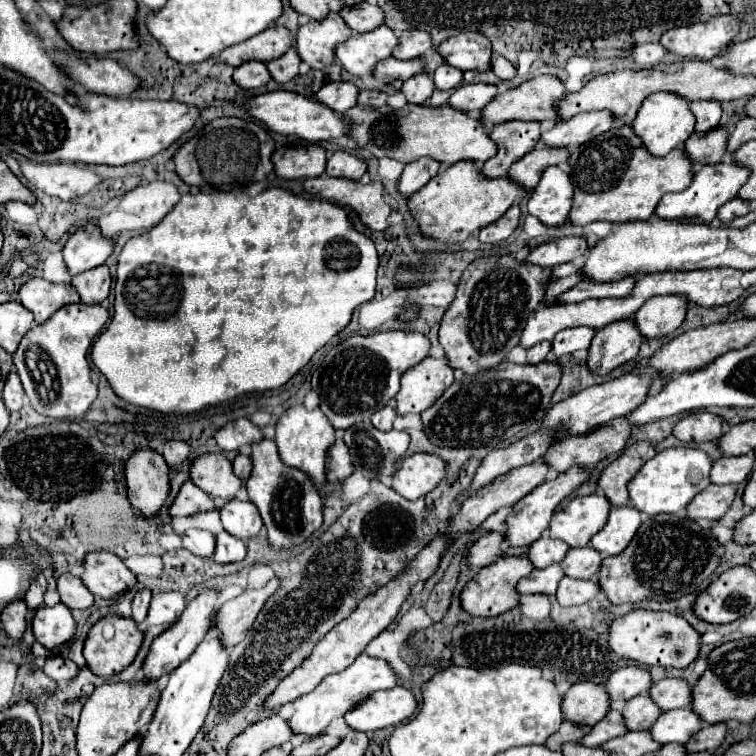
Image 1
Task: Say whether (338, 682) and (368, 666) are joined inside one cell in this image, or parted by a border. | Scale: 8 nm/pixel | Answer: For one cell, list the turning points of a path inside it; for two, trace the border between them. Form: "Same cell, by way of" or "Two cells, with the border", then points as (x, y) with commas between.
Same cell, by way of (353, 674)

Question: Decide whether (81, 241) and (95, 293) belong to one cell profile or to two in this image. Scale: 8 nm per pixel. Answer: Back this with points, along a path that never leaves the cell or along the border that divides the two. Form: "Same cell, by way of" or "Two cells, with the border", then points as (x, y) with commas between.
Two cells, with the border (73, 277), (75, 275), (83, 274), (85, 271), (90, 271), (95, 267), (100, 267), (101, 265), (105, 264)

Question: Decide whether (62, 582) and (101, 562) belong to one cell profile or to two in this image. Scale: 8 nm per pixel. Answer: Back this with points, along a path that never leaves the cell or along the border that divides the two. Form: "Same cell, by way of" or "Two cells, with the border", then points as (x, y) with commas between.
Two cells, with the border (81, 578), (83, 580), (83, 583), (85, 584), (85, 587), (87, 587), (87, 589), (89, 589), (89, 591), (94, 596), (96, 596), (96, 598)

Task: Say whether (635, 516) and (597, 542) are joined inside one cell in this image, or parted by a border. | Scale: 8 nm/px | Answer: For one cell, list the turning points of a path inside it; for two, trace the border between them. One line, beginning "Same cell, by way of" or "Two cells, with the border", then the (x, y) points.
Same cell, by way of (625, 528)

